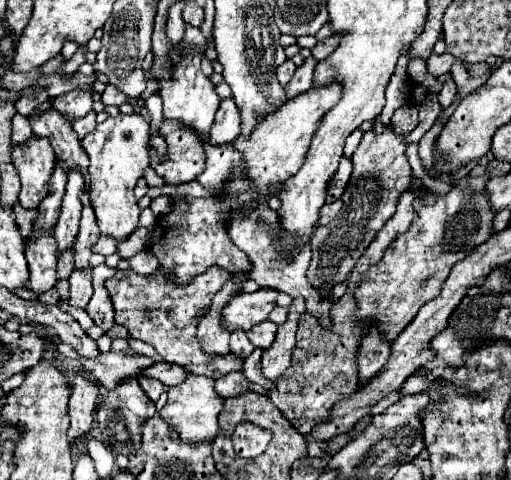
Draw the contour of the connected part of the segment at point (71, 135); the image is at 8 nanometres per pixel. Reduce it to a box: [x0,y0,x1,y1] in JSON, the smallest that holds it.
[30,109,88,175]

